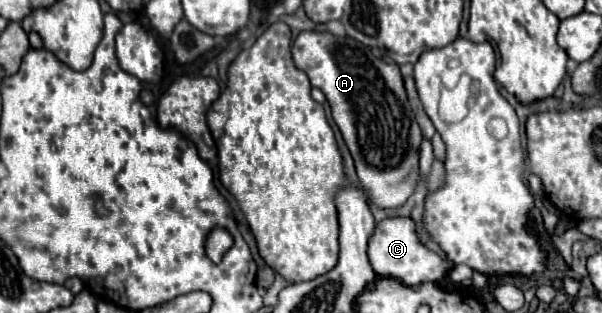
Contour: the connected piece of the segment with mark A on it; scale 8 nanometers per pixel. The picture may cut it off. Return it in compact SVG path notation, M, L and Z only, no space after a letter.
M300 32L292 44L294 64L306 72L312 86L320 88L330 104L332 118L342 132L342 138L352 152L358 180L368 192L370 202L380 208L400 208L412 194L418 184L418 154L422 144L422 132L414 118L414 112L408 108L406 88L402 74L396 64L386 64L376 58L372 50L350 36L334 36L330 32Z

